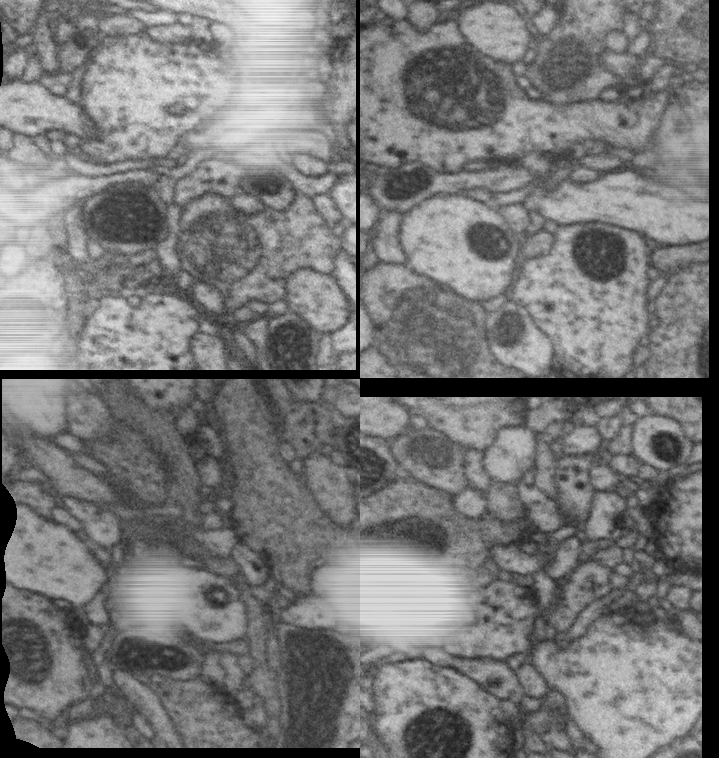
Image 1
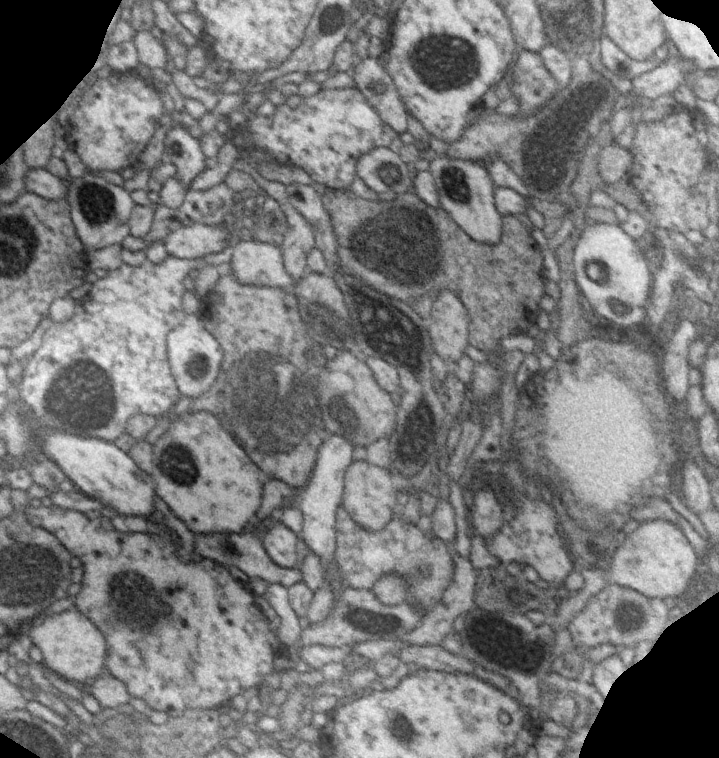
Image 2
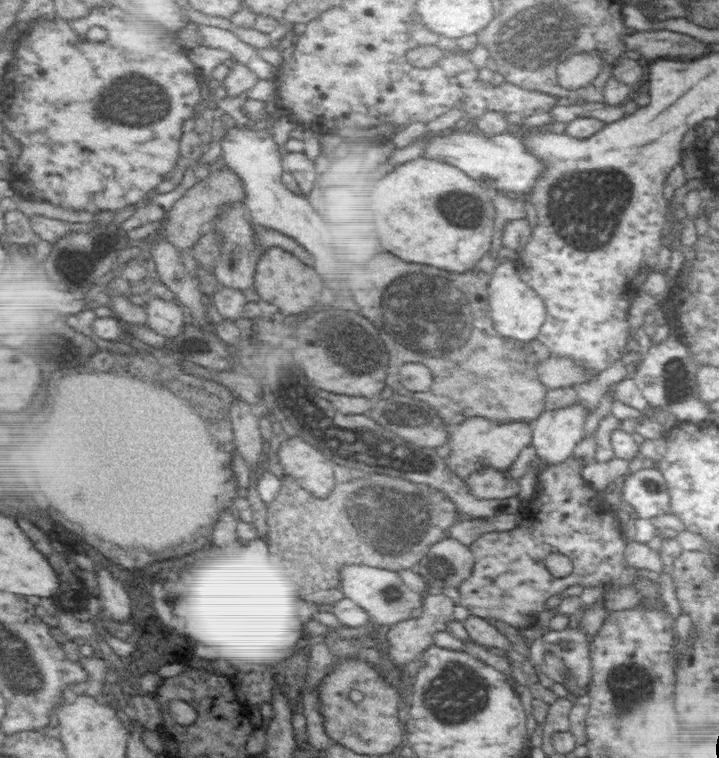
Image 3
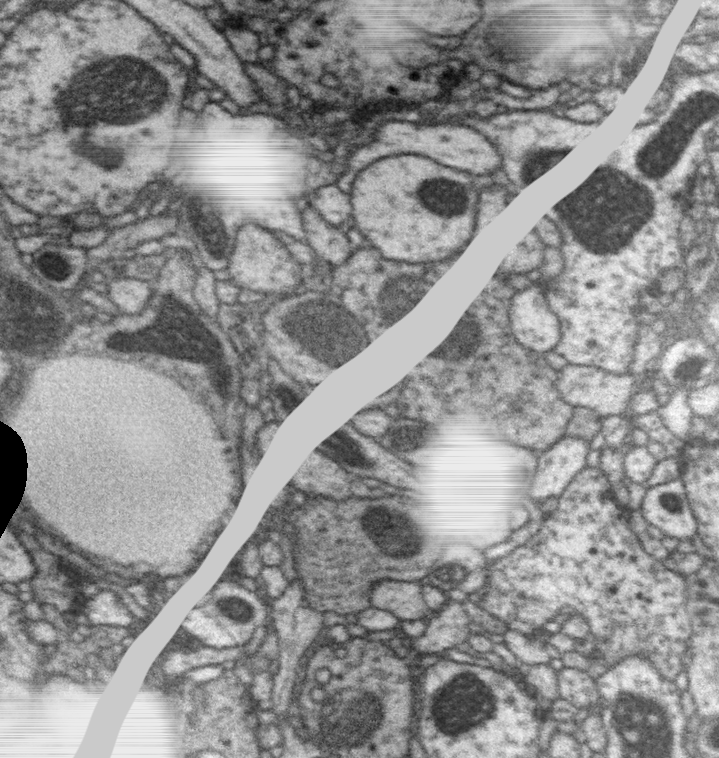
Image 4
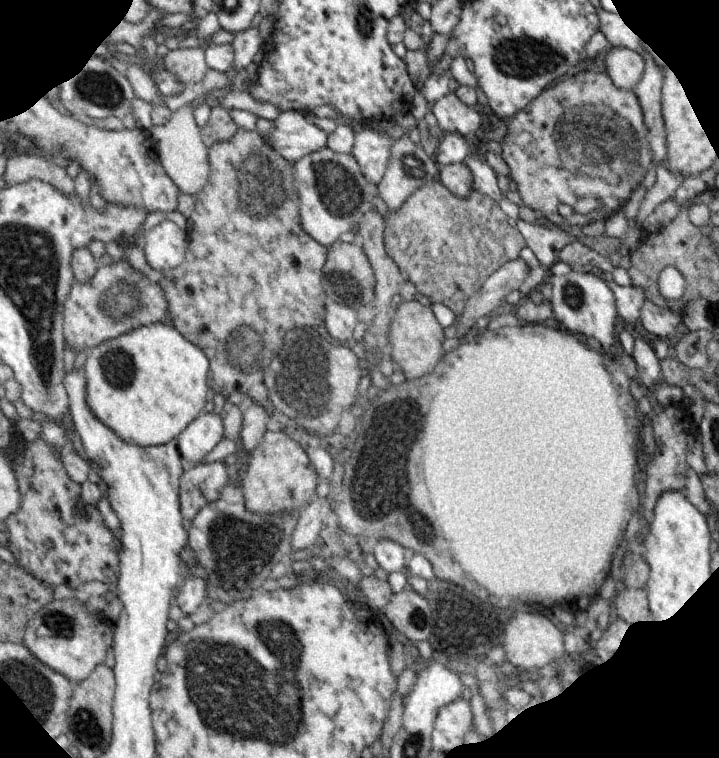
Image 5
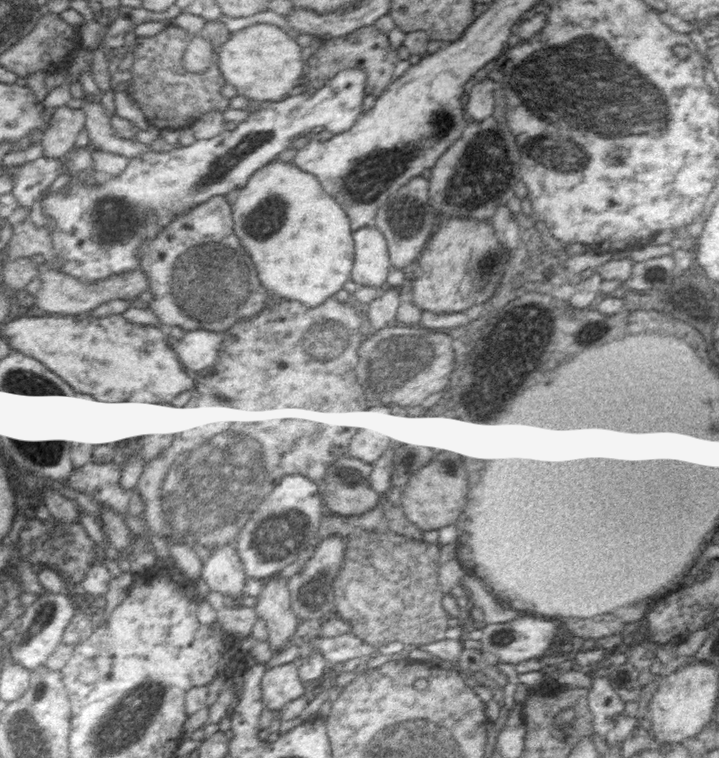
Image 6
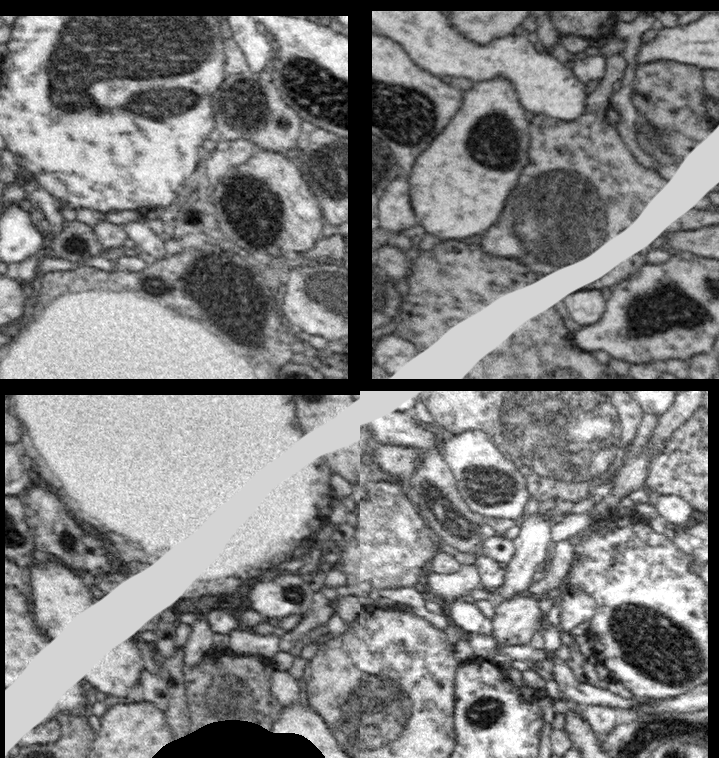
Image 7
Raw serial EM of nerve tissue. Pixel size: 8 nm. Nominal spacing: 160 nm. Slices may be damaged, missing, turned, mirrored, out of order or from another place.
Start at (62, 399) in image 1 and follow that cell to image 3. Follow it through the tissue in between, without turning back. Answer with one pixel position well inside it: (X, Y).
(5, 380)

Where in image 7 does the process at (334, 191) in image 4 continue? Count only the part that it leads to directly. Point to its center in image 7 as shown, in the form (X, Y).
(395, 209)

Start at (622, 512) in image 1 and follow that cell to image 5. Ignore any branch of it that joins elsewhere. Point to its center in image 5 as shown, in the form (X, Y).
(236, 2)

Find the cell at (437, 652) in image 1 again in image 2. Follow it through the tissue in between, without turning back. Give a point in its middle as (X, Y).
(369, 77)

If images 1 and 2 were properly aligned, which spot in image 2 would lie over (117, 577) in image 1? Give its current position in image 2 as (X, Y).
(676, 342)

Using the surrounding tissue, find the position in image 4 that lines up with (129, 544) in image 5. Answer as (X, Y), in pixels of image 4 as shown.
(289, 96)

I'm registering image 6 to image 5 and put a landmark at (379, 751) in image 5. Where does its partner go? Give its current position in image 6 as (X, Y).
(718, 155)

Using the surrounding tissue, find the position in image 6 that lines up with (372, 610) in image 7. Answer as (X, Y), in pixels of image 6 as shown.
(405, 664)

